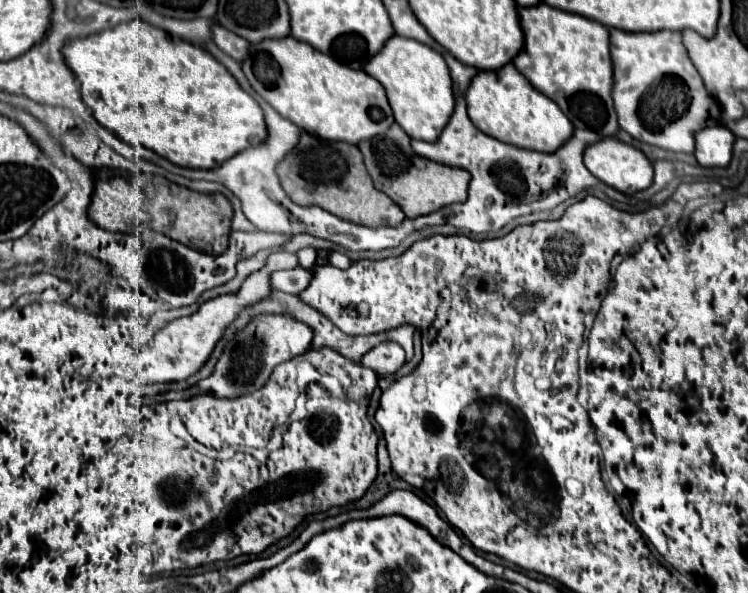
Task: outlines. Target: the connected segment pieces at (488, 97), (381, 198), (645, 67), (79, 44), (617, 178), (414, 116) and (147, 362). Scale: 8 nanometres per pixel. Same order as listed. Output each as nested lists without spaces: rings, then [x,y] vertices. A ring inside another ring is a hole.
[[[509,63],[497,71],[481,71],[467,91],[469,119],[487,135],[521,149],[535,149],[543,153],[557,151],[571,139],[575,127],[555,101],[545,97]]]
[[[303,131],[301,143],[279,163],[277,175],[287,195],[299,205],[325,203],[325,209],[333,211],[337,217],[367,227],[383,227],[383,225],[397,227],[405,219],[401,207],[395,201],[391,201],[385,193],[375,189],[357,145],[343,141],[323,141]],[[339,203],[343,205],[339,207]]]
[[[611,29],[611,57],[615,71],[613,101],[619,125],[637,141],[679,153],[695,151],[695,135],[707,125],[715,99],[705,89],[701,75],[695,75],[681,33],[629,33]]]
[[[141,17],[85,39],[71,39],[63,47],[63,55],[83,87],[85,103],[103,127],[127,143],[141,143],[153,149],[175,165],[213,169],[239,151],[257,147],[267,139],[263,109],[209,51],[153,27]]]
[[[605,137],[605,139],[589,145],[585,149],[585,165],[597,179],[601,179],[609,187],[613,187],[625,195],[635,195],[653,183],[653,163],[639,149],[635,149],[627,143],[621,143],[615,137]]]
[[[395,35],[385,43],[379,55],[369,59],[365,71],[385,87],[395,121],[411,139],[437,141],[455,107],[449,67],[437,51],[415,39]]]
[[[283,251],[272,254],[267,260],[267,265],[259,271],[253,271],[243,281],[243,285],[237,293],[219,295],[219,297],[203,303],[197,313],[169,323],[161,332],[158,332],[159,346],[152,347],[150,354],[146,354],[141,346],[138,347],[137,383],[143,387],[143,385],[157,382],[185,381],[191,375],[195,375],[208,360],[215,345],[217,345],[217,341],[223,337],[225,329],[235,321],[239,311],[249,307],[249,305],[263,301],[263,299],[269,299],[269,295],[271,295],[271,285],[269,285],[271,273],[277,270],[292,269],[298,265],[299,261],[296,254]]]

